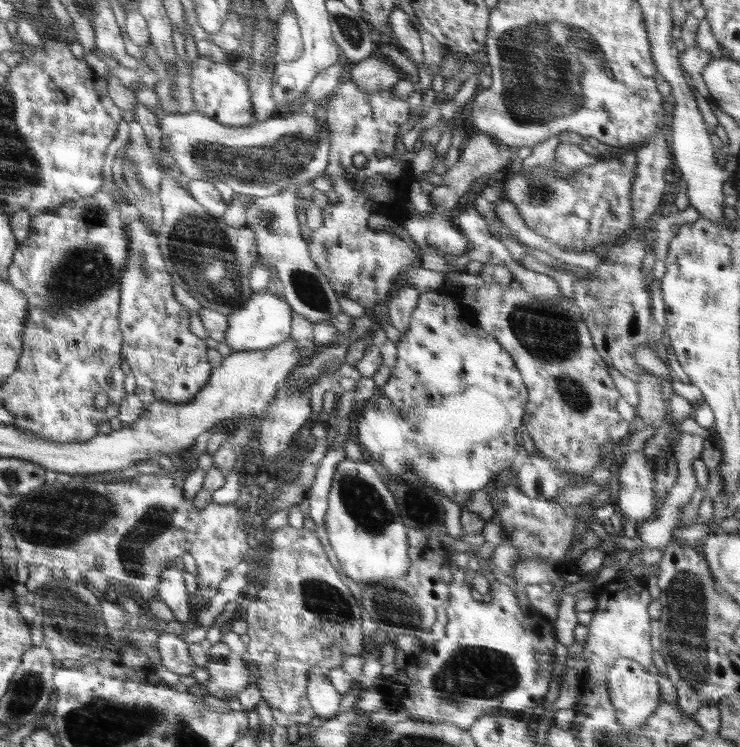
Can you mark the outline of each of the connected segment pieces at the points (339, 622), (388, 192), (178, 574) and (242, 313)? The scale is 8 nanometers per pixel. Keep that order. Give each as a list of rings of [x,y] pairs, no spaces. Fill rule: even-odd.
[[[287,525],[274,530],[270,538],[262,587],[253,602],[244,608],[250,640],[244,658],[260,676],[253,687],[257,687],[262,698],[268,702],[273,711],[274,724],[286,727],[298,724],[306,729],[317,722],[317,714],[307,697],[308,674],[318,671],[326,676],[332,669],[342,669],[346,658],[361,657],[365,646],[362,606],[355,590],[329,562],[314,532],[306,528],[297,530]]]
[[[352,79],[339,84],[339,89],[333,94],[328,110],[326,110],[328,118],[326,124],[330,129],[330,150],[325,174],[330,180],[337,200],[335,204],[328,204],[324,207],[322,227],[307,232],[312,239],[308,243],[308,252],[318,270],[329,278],[337,294],[354,300],[369,311],[376,303],[388,298],[392,286],[396,284],[398,276],[402,274],[402,270],[407,268],[406,266],[420,265],[420,256],[416,254],[416,249],[408,247],[406,242],[395,233],[372,230],[367,222],[372,214],[383,214],[392,222],[403,224],[404,220],[408,220],[412,215],[408,212],[408,202],[410,202],[408,186],[412,182],[420,181],[420,177],[411,175],[409,162],[402,160],[400,155],[402,150],[399,143],[402,125],[409,120],[410,116],[411,106],[409,106],[408,97],[396,98],[392,87],[381,90],[381,92],[365,94]],[[359,152],[367,158],[367,166],[363,169],[356,169],[352,165],[354,154]]]
[[[174,563],[166,569],[161,573],[157,595],[172,610],[178,622],[191,626],[194,615],[193,610],[190,609],[190,598],[186,590],[183,571]]]
[[[270,290],[252,293],[243,307],[228,316],[228,330],[224,340],[236,351],[255,351],[273,347],[290,337],[293,318],[292,307]]]

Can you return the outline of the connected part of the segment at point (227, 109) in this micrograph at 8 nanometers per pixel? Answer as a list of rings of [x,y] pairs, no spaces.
[[[199,56],[193,61],[189,85],[194,110],[212,117],[223,125],[231,127],[252,126],[256,123],[256,117],[254,117],[254,106],[248,82],[245,70],[236,68],[232,62],[214,63],[208,58]]]

